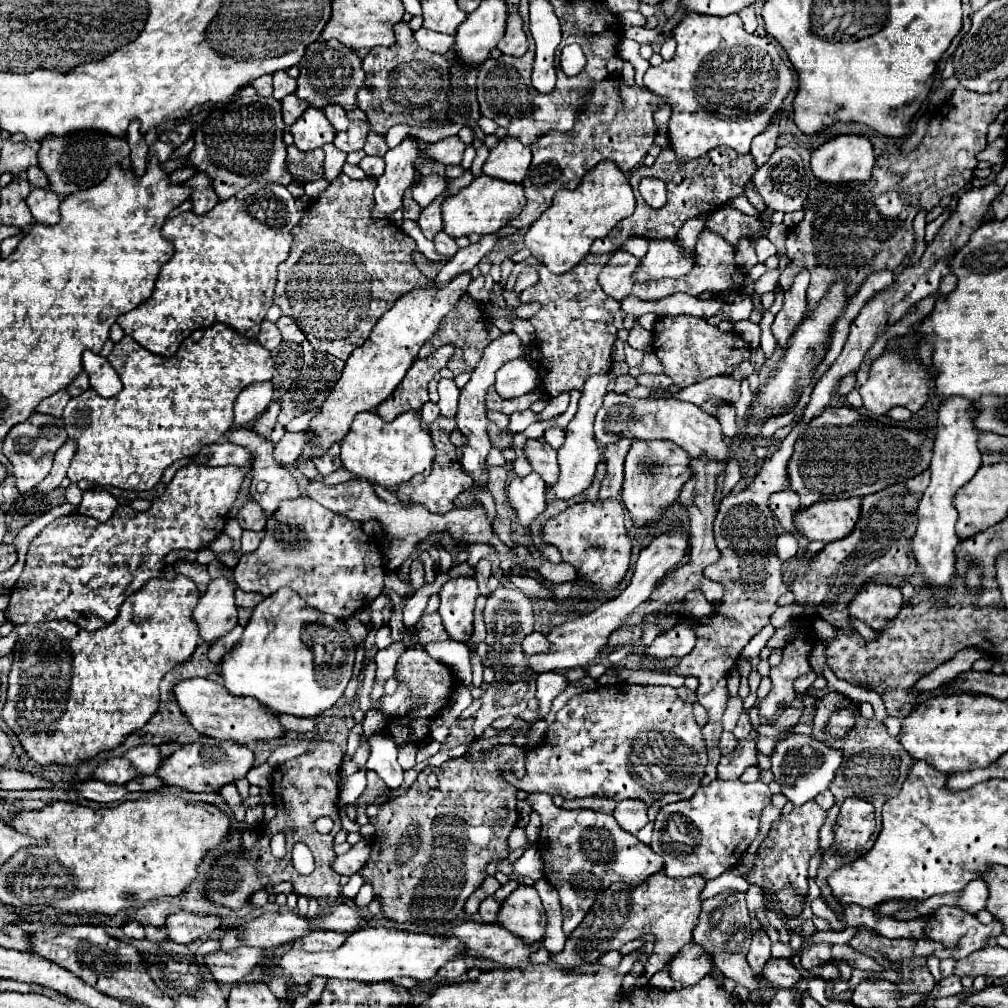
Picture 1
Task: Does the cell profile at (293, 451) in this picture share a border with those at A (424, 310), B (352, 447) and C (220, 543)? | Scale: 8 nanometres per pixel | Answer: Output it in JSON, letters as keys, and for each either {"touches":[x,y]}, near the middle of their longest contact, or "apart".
{"A":{"touches":[305,446]},"B":"apart","C":"apart"}

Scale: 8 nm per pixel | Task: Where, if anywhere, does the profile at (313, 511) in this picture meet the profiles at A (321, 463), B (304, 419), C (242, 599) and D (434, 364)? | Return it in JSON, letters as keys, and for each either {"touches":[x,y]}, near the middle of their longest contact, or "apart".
{"A":"apart","B":"apart","C":{"touches":[251,591]},"D":"apart"}

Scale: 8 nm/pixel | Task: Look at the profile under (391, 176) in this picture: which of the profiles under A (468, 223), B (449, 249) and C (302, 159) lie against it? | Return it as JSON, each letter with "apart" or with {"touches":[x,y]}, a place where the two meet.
{"A":"apart","B":"apart","C":"apart"}

